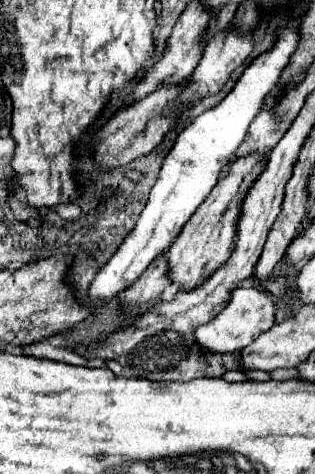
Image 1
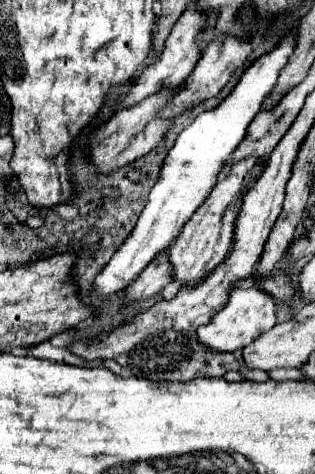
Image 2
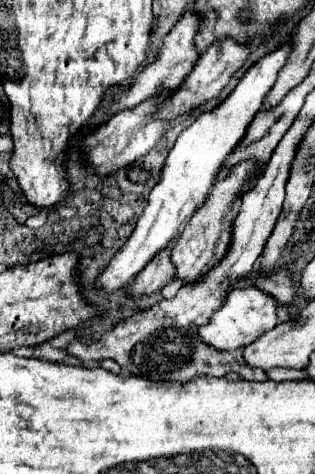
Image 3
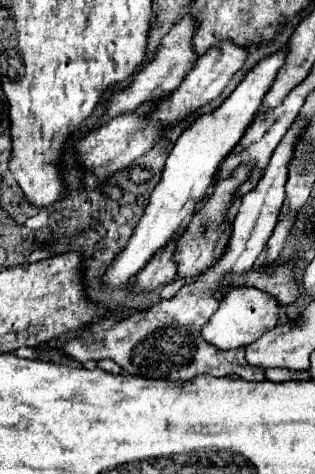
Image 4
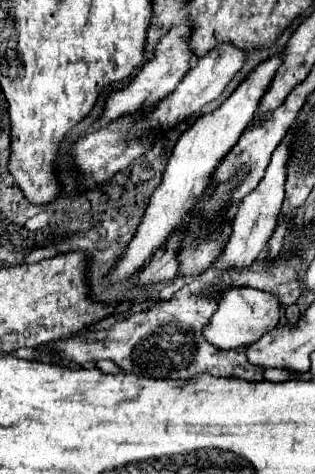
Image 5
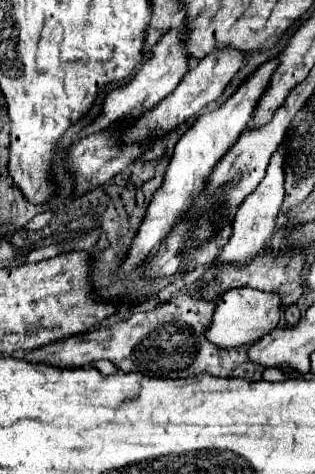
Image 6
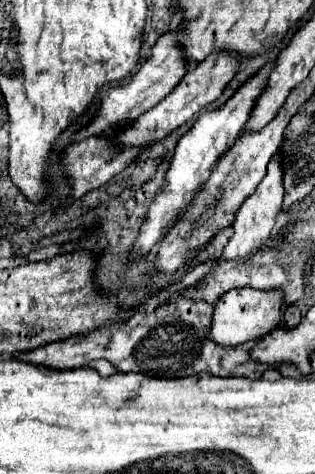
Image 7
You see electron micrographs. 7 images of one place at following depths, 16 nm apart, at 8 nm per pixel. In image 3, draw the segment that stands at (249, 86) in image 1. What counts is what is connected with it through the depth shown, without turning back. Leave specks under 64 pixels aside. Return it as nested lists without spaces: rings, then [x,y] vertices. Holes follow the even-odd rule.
[[[290,40],[278,48],[276,52],[264,56],[258,60],[240,80],[236,90],[212,112],[200,114],[176,140],[174,148],[170,150],[164,170],[160,174],[160,182],[152,188],[148,206],[144,208],[144,214],[140,216],[136,230],[132,232],[130,240],[124,244],[124,248],[112,258],[104,274],[98,278],[98,286],[104,288],[104,292],[114,292],[126,284],[130,284],[132,278],[138,276],[138,272],[154,258],[154,254],[170,244],[182,230],[184,224],[192,218],[196,208],[206,200],[210,186],[214,186],[216,176],[224,164],[224,160],[232,154],[236,144],[240,144],[246,128],[258,114],[264,96],[274,86],[276,76],[280,68],[286,64],[286,58],[290,54]]]

